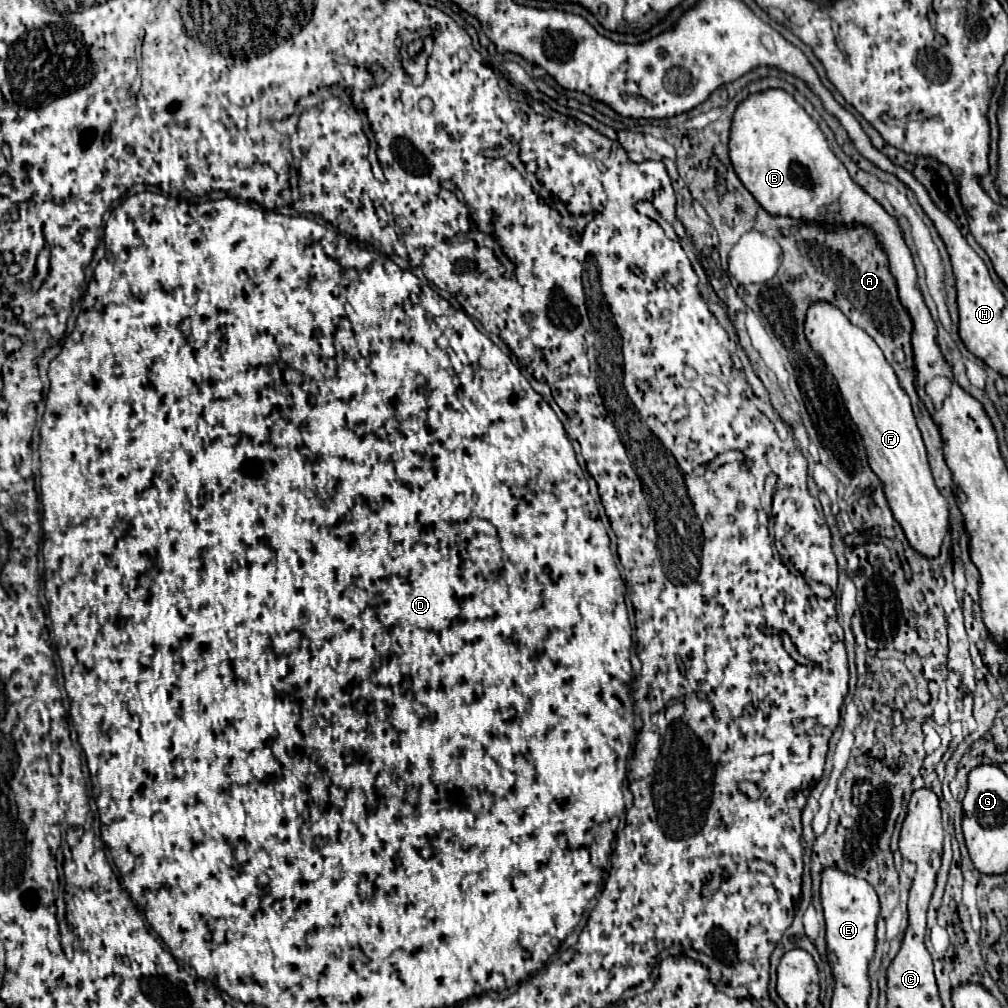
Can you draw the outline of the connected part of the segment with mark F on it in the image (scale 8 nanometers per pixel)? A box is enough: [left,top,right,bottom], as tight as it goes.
[804,303,948,557]

